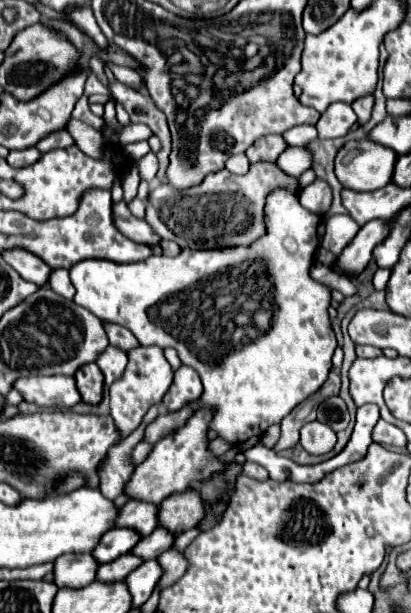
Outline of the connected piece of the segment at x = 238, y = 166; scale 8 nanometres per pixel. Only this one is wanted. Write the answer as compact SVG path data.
M242 153L242 155L238 155L240 159L234 159L234 161L226 161L226 169L230 171L230 173L234 173L234 175L244 175L244 173L248 173L248 167L250 167L250 163L248 163L248 157Z

